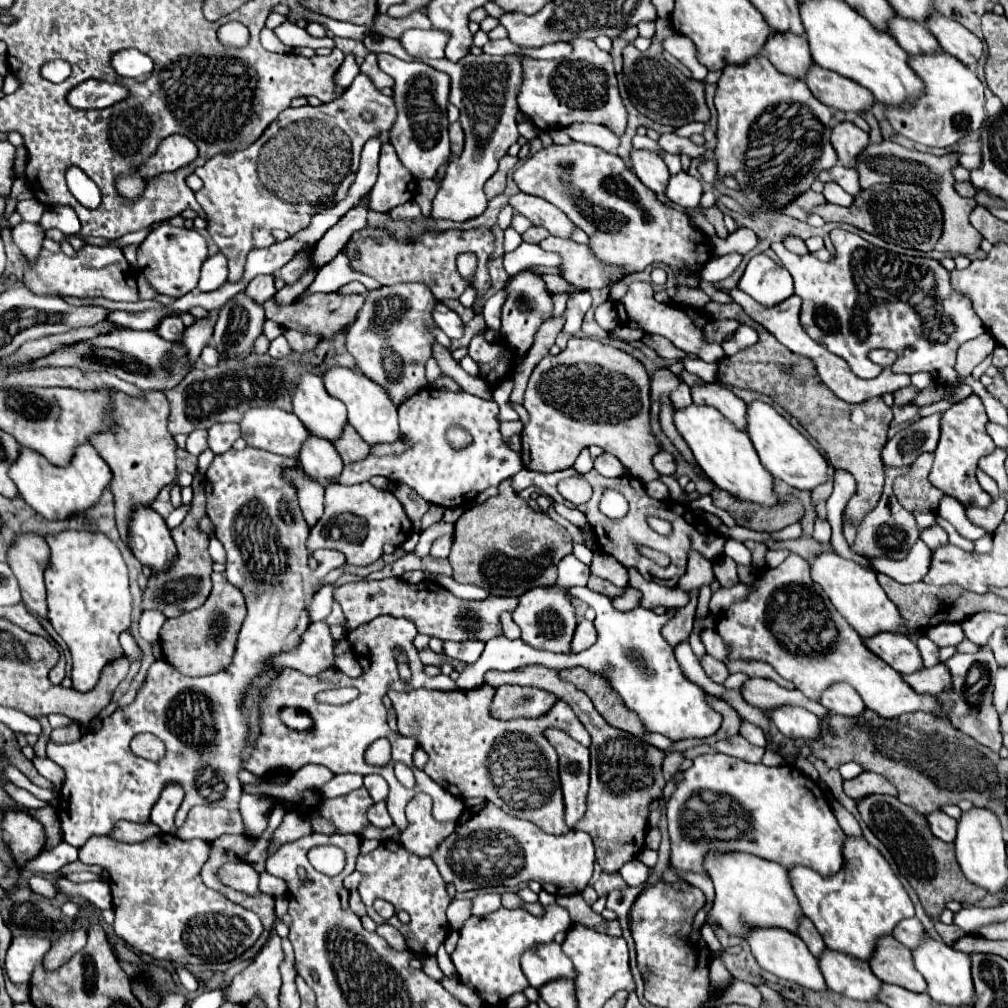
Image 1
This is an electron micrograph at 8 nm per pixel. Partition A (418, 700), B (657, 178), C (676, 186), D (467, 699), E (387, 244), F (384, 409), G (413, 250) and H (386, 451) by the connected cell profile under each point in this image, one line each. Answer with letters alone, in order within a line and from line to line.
A D
B
C
E G
F
H

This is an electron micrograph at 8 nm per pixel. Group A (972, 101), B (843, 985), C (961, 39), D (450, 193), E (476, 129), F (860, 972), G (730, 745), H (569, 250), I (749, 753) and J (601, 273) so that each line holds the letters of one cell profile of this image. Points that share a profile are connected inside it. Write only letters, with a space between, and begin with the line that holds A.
A
B F
C
D E
G I
H J

